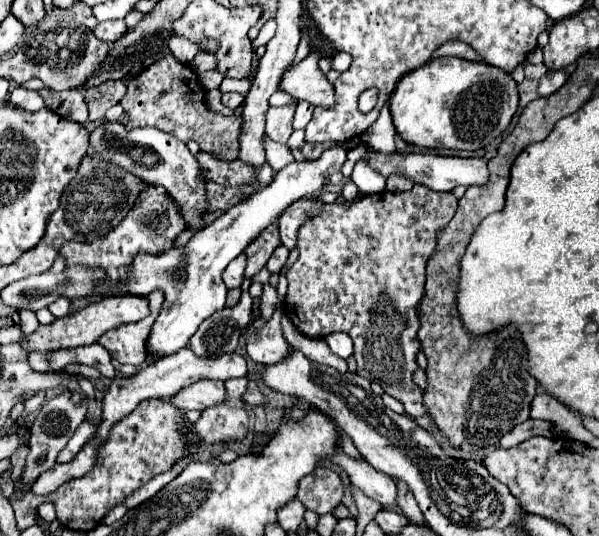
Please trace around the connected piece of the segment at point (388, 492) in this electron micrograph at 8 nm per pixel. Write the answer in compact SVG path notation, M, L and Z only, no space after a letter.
M336 451L332 455L332 461L348 473L352 485L358 487L360 491L364 491L366 497L378 501L384 507L398 505L398 487L396 487L394 479L390 479L388 475L382 475L366 461L356 461L356 459L348 457L344 451Z

